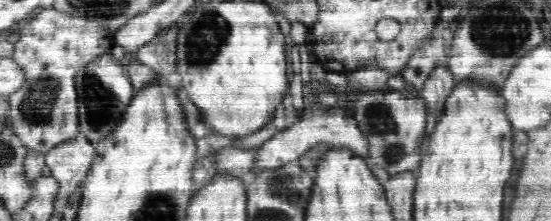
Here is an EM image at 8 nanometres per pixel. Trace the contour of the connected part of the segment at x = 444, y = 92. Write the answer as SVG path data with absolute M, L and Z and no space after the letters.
M441 63L435 70L431 71L431 78L428 78L420 90L422 100L433 110L435 116L441 116L445 108L445 102L451 95L455 86L455 77L451 74L448 65Z

